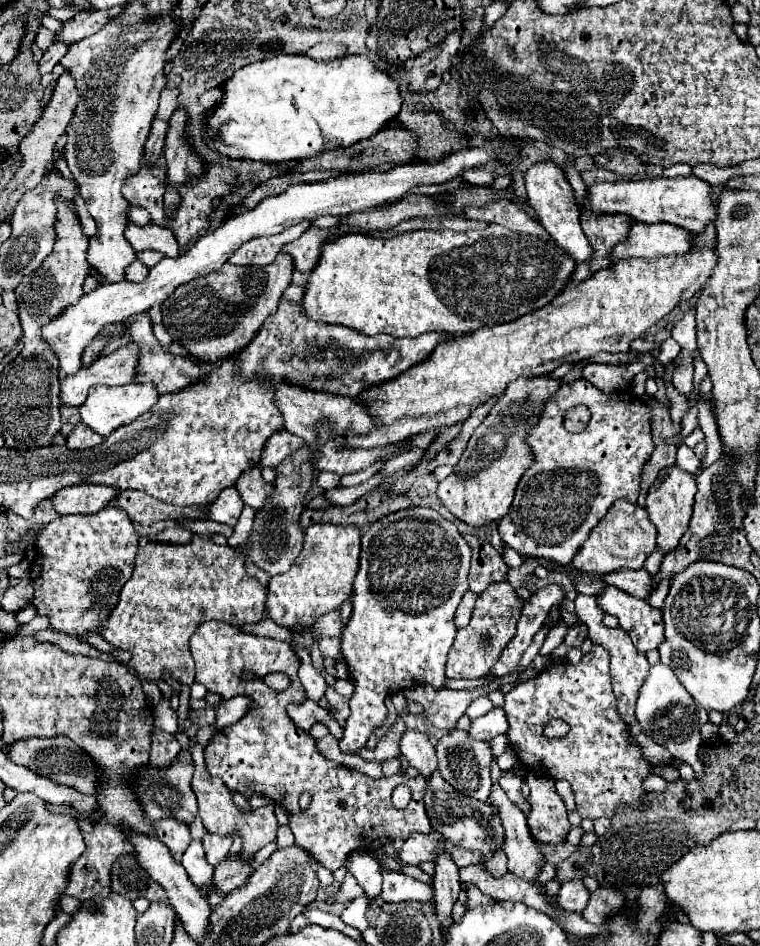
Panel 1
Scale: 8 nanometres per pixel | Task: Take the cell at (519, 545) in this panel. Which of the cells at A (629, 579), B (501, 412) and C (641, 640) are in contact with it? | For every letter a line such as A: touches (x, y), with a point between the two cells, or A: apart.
A: apart
B: touches (531, 449)
C: apart

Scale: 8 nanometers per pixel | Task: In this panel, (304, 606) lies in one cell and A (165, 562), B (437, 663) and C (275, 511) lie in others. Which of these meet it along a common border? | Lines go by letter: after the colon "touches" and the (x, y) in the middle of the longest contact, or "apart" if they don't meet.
A: touches (265, 601)
B: touches (358, 564)
C: touches (297, 556)

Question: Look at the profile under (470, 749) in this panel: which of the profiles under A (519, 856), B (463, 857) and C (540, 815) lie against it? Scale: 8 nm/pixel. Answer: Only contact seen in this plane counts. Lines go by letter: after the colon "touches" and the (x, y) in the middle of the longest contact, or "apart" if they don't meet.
A: touches (490, 792)
B: apart
C: apart

